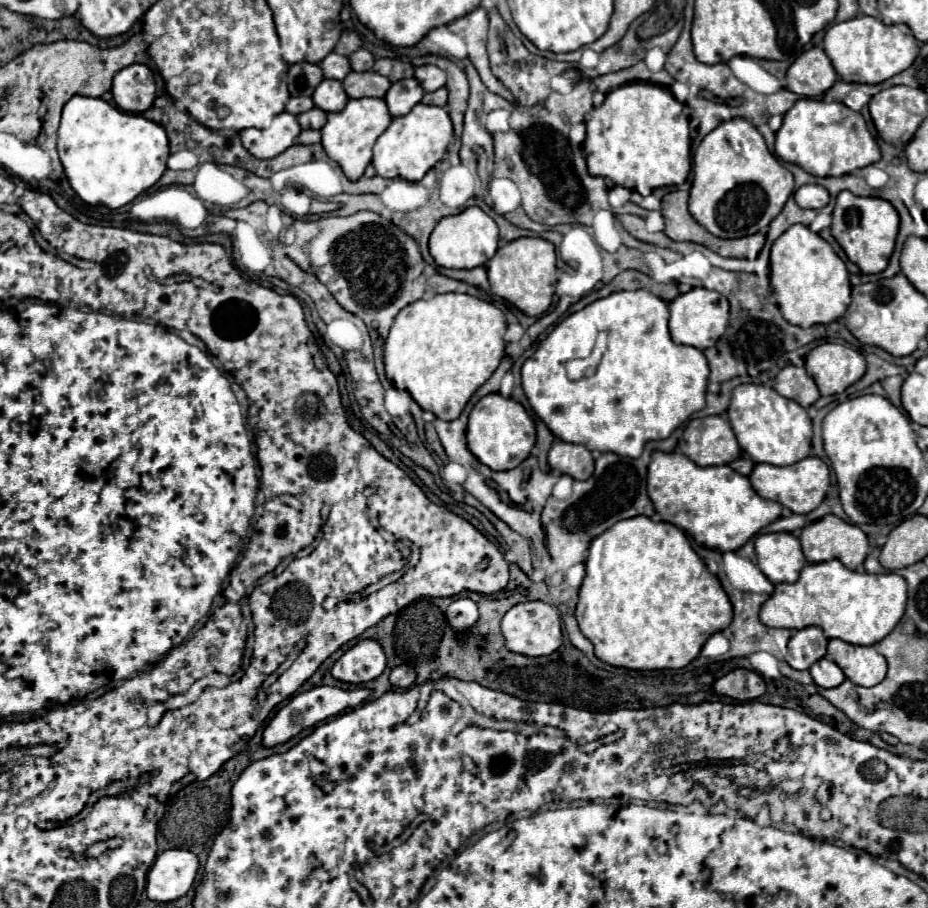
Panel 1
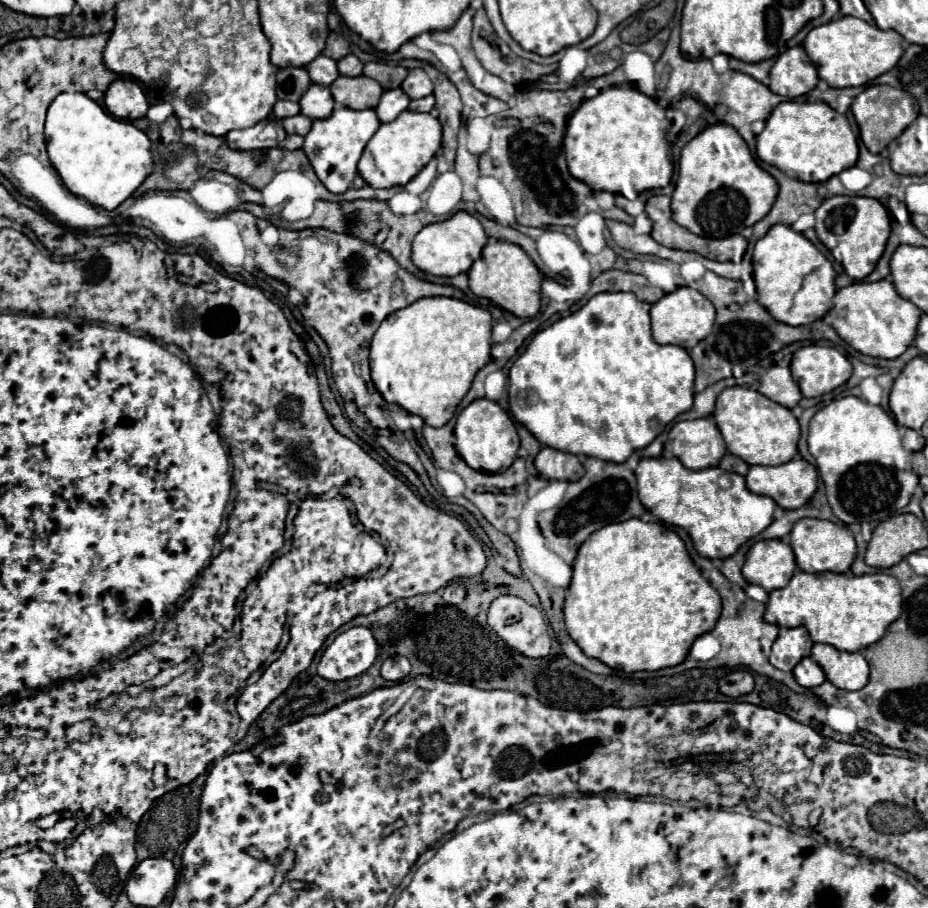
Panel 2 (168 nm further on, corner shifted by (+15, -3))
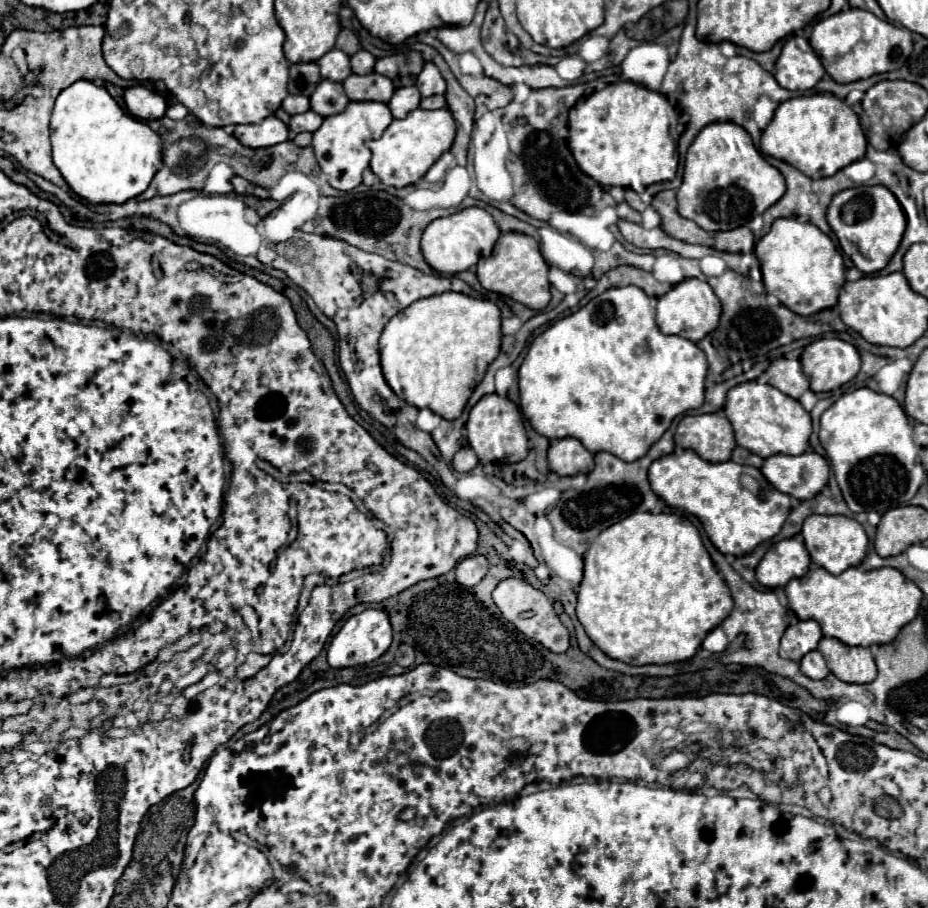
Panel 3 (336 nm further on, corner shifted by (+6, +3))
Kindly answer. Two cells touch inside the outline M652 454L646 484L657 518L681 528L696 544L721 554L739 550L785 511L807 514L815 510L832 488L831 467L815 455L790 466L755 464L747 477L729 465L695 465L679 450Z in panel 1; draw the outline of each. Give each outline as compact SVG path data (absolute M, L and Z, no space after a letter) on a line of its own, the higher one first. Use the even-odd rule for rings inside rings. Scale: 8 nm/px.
M679 450L652 454L646 484L657 518L681 528L696 544L721 554L733 552L784 516L784 506L759 496L749 477L729 465L695 465Z
M809 455L790 466L773 466L773 464L755 464L749 479L759 496L766 500L779 502L785 511L795 514L807 514L823 502L829 490L831 467L815 455Z

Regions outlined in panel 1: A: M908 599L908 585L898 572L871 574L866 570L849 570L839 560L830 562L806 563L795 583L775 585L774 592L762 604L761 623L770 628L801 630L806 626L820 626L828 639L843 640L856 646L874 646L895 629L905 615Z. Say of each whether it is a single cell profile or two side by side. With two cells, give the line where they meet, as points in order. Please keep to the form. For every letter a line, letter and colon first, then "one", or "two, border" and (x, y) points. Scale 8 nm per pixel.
A: one

